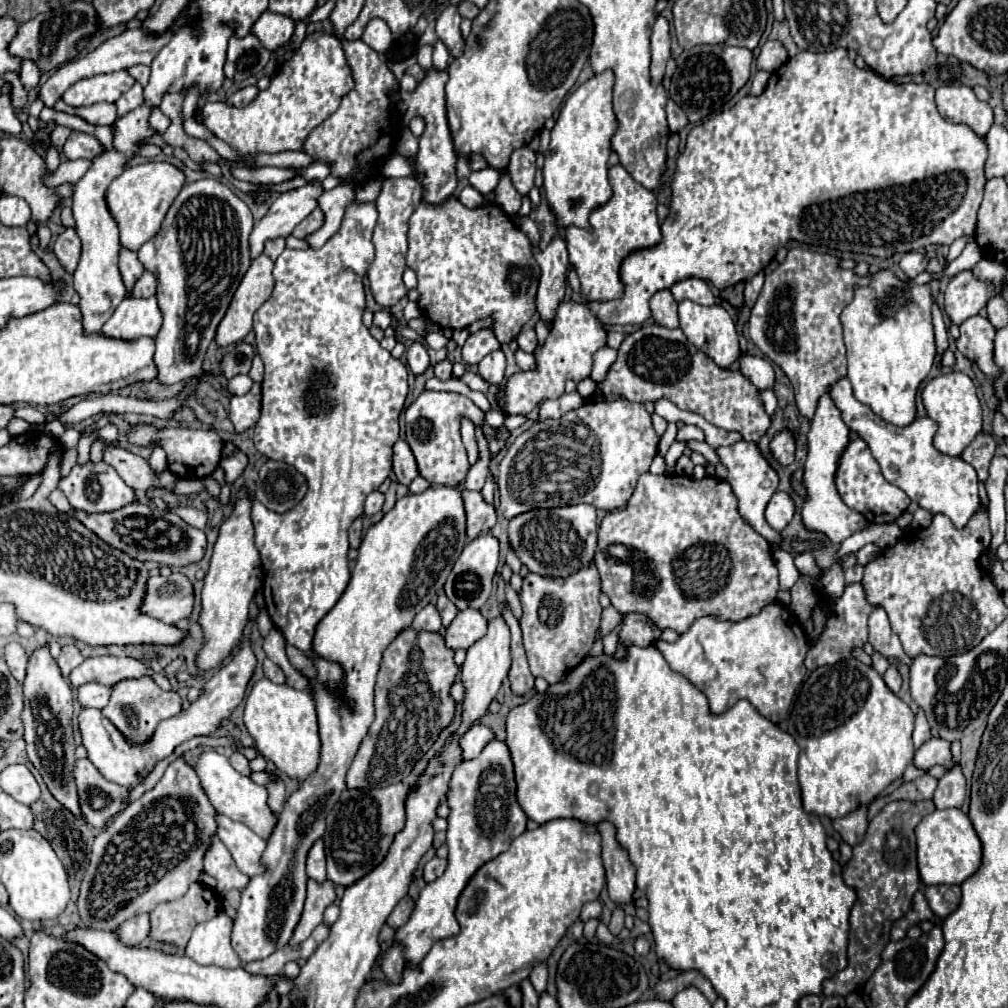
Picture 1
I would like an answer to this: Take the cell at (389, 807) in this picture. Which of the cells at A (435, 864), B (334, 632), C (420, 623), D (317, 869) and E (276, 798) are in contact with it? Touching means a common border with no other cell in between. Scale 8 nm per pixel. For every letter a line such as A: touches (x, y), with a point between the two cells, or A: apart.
A: apart
B: touches (330, 811)
C: apart
D: touches (325, 856)
E: apart

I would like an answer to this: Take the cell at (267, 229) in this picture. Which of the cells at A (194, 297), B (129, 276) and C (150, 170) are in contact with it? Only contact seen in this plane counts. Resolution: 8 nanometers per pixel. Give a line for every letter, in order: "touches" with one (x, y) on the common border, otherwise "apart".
A: touches (248, 240)
B: apart
C: apart

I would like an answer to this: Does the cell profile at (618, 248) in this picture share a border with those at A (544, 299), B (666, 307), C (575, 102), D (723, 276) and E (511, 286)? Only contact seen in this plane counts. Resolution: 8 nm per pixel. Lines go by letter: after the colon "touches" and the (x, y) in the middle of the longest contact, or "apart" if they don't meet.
A: touches (567, 252)
B: apart
C: touches (595, 208)
D: touches (620, 270)
E: apart

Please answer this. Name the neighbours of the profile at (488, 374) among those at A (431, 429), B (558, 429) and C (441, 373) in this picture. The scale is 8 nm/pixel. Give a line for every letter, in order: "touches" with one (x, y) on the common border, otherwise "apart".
A: apart
B: apart
C: apart

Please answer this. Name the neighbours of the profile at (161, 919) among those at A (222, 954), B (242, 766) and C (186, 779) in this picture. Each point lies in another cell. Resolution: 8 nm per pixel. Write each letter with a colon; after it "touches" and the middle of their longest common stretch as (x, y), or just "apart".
A: touches (197, 924)
B: apart
C: touches (174, 899)

